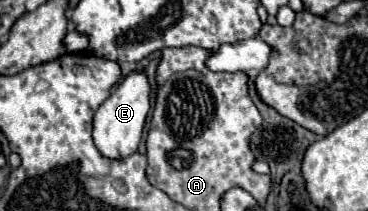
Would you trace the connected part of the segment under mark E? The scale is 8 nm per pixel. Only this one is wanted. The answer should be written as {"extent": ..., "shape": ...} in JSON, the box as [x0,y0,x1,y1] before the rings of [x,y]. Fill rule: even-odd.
{"extent":[93,69,151,159],"shape":[[[139,69],[139,71],[131,71],[117,85],[117,89],[111,93],[111,97],[99,107],[99,111],[95,113],[95,121],[93,121],[93,139],[95,139],[97,149],[105,157],[117,159],[117,157],[125,157],[125,155],[137,151],[137,145],[143,135],[145,117],[151,107],[149,99],[151,99],[151,83],[147,79],[147,73],[143,73]]]}

